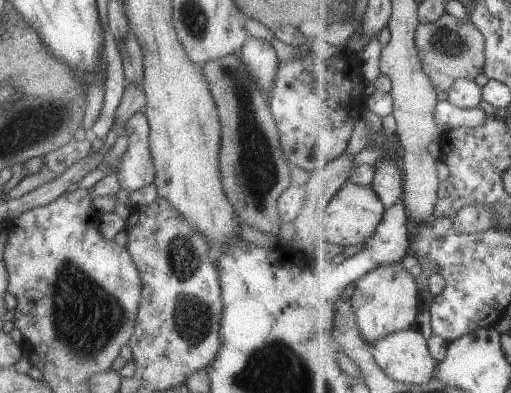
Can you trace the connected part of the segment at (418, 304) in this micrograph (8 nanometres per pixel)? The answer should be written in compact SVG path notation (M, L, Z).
M403 264L382 266L362 276L356 281L349 295L357 311L358 323L364 337L372 345L400 330L417 328L418 317L424 311L416 275L410 273Z

